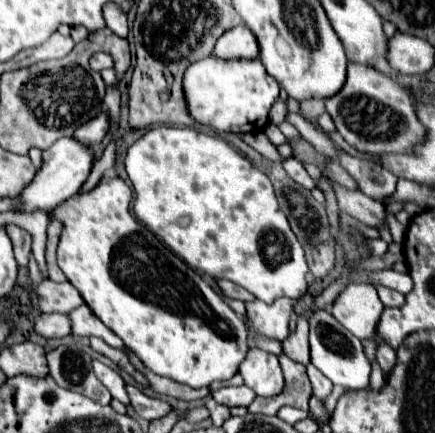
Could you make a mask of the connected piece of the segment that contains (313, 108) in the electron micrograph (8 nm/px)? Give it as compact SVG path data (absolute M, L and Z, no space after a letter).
M304 100L304 102L300 102L300 106L302 106L304 118L310 120L318 130L322 130L322 128L318 126L316 118L318 118L318 114L322 114L322 112L326 110L326 108L324 108L324 102L320 102L320 100Z

